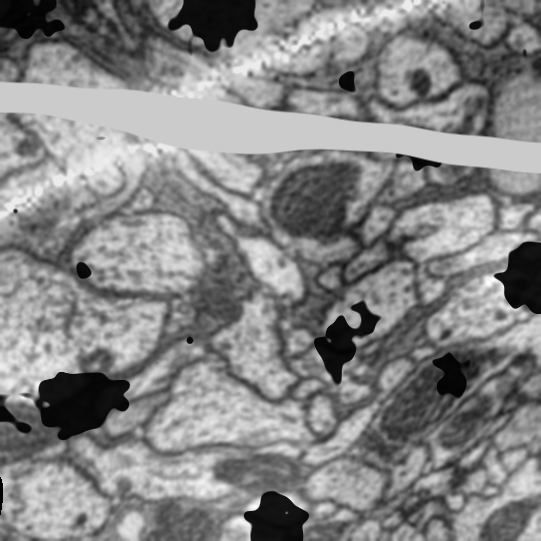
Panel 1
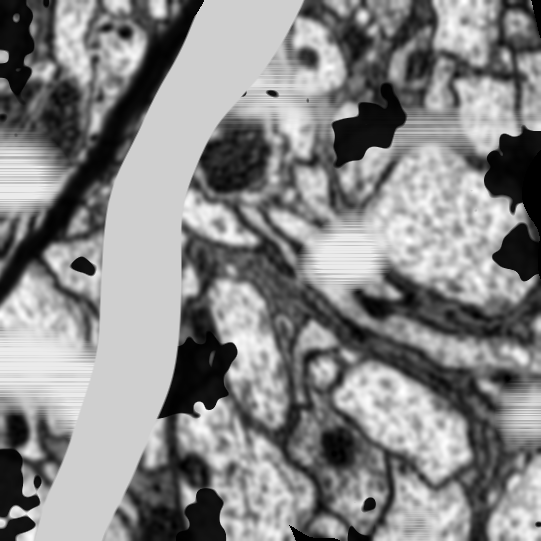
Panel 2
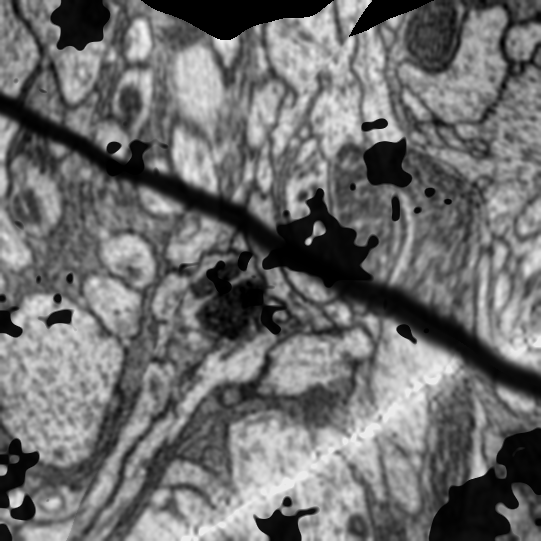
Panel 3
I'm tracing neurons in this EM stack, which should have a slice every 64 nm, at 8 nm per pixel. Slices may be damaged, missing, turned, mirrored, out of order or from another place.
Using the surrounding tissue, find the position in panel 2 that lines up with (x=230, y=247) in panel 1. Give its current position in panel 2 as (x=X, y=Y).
(x=216, y=241)

